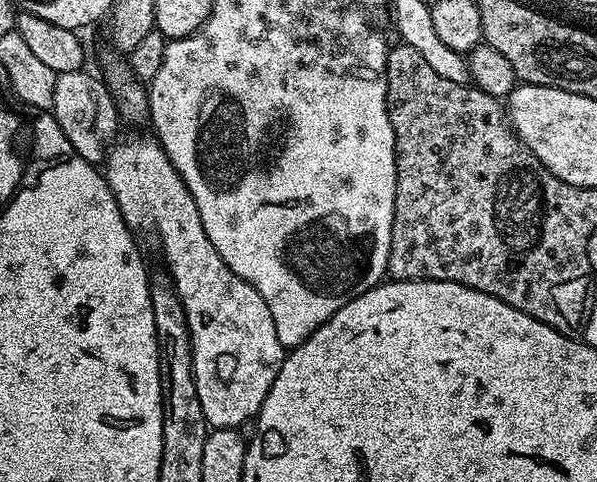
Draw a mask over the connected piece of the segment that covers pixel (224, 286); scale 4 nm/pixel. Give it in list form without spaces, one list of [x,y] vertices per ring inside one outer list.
[[[150,135],[124,137],[111,145],[106,155],[106,182],[128,228],[147,229],[158,236],[165,268],[184,307],[194,356],[196,395],[200,395],[207,426],[238,429],[245,421],[257,418],[286,360],[287,350],[276,336],[272,311],[260,299],[260,291],[244,283],[220,259],[216,247],[212,247],[212,239],[204,231],[204,223],[200,223],[196,199],[192,199],[184,179],[180,179],[157,140]]]

